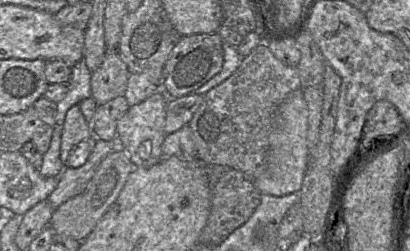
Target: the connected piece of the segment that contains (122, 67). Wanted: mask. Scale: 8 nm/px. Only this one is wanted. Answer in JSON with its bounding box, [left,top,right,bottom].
[91,48,130,103]

